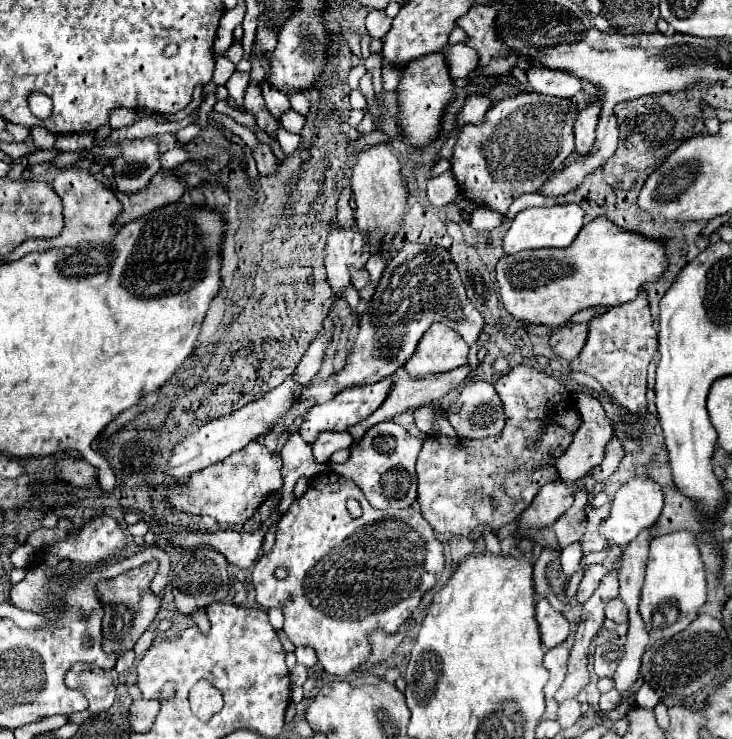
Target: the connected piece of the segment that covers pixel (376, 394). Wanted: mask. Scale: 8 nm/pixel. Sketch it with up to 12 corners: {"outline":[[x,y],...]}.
{"outline":[[391,378],[351,386],[313,406],[299,428],[313,444],[343,432],[381,406]]}

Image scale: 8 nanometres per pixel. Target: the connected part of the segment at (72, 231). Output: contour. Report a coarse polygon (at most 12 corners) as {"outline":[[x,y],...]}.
{"outline":[[67,168],[53,190],[63,200],[63,234],[27,240],[15,254],[113,242],[121,204],[87,170]]}

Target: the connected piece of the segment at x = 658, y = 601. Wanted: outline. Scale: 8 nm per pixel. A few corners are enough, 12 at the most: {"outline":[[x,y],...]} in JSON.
{"outline":[[697,536],[651,540],[639,614],[653,638],[685,630],[707,598]]}

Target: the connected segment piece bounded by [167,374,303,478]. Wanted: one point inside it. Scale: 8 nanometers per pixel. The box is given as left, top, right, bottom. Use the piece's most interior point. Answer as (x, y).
(220, 438)

